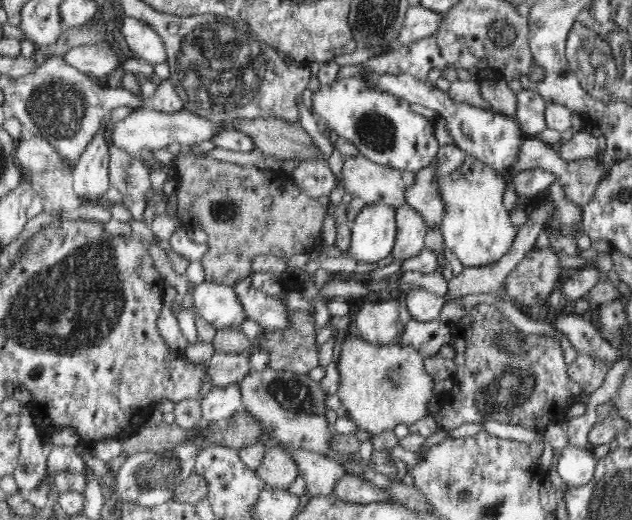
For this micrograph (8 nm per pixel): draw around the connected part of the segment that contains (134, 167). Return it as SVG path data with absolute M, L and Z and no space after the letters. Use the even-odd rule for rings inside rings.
M109 146L108 177L111 190L122 194L122 204L129 209L132 218L143 221L147 204L147 192L151 188L150 170L141 158L131 157L115 146Z

